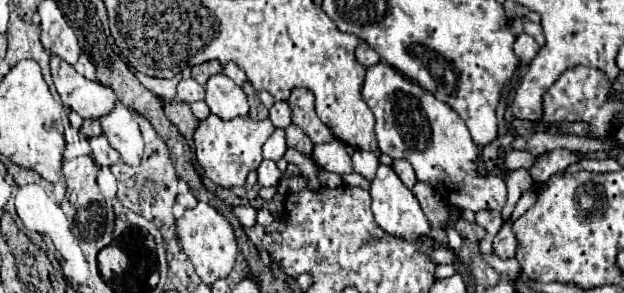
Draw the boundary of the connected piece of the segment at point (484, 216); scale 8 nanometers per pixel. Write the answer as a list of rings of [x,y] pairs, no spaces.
[[[478,210],[476,212],[476,224],[482,226],[490,236],[496,236],[502,228],[502,218],[498,210]]]

